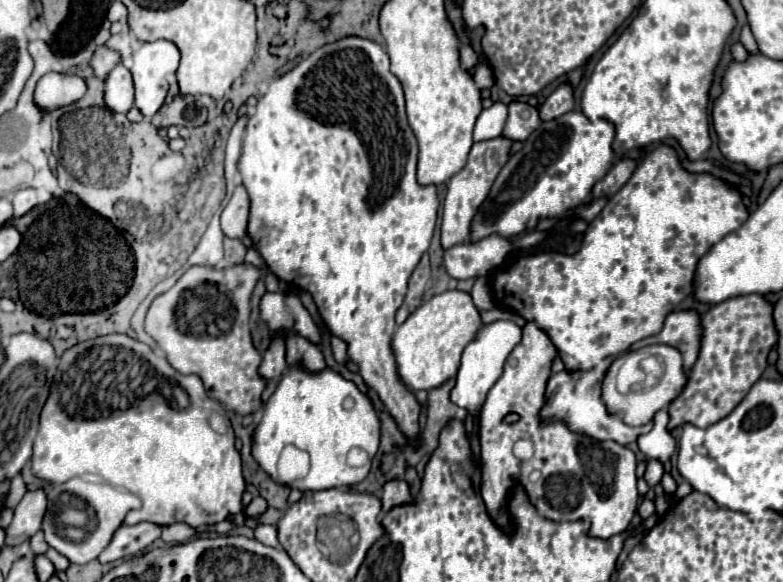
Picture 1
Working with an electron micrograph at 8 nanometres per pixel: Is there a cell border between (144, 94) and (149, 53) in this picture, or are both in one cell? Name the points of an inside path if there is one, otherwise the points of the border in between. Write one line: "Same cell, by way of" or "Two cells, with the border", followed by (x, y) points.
Same cell, by way of (146, 81)

